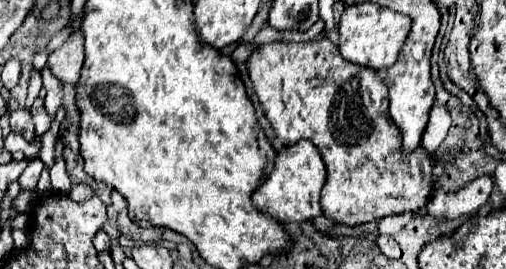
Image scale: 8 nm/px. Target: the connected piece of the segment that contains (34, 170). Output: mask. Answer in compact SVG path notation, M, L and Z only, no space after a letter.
M39 157L29 159L29 163L27 163L25 171L23 171L23 173L21 173L21 177L17 179L23 191L35 191L35 187L37 187L37 181L39 181L39 175L41 175L43 167L45 167L45 165L43 165L43 161L41 161Z

